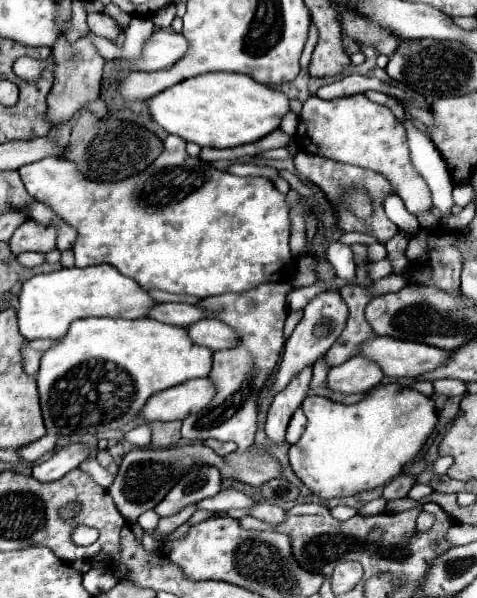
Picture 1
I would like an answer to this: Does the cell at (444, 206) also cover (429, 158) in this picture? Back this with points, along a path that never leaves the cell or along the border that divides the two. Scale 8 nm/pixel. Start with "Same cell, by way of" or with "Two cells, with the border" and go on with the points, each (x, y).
Same cell, by way of (440, 182)

